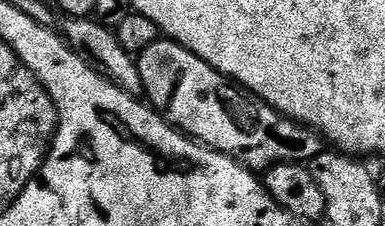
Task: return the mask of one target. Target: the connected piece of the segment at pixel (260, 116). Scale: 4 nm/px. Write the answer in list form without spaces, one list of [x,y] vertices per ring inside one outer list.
[[[162,40],[151,44],[142,53],[136,55],[139,76],[143,76],[144,97],[154,110],[160,112],[169,125],[177,127],[182,134],[197,139],[202,146],[209,146],[220,154],[234,158],[236,162],[254,172],[264,172],[280,162],[300,162],[308,164],[313,158],[327,150],[327,143],[316,130],[302,126],[293,118],[279,113],[271,104],[267,104],[257,94],[252,94],[239,83],[225,74],[221,74],[211,64],[207,64],[195,52],[186,46],[180,46],[172,40]]]

